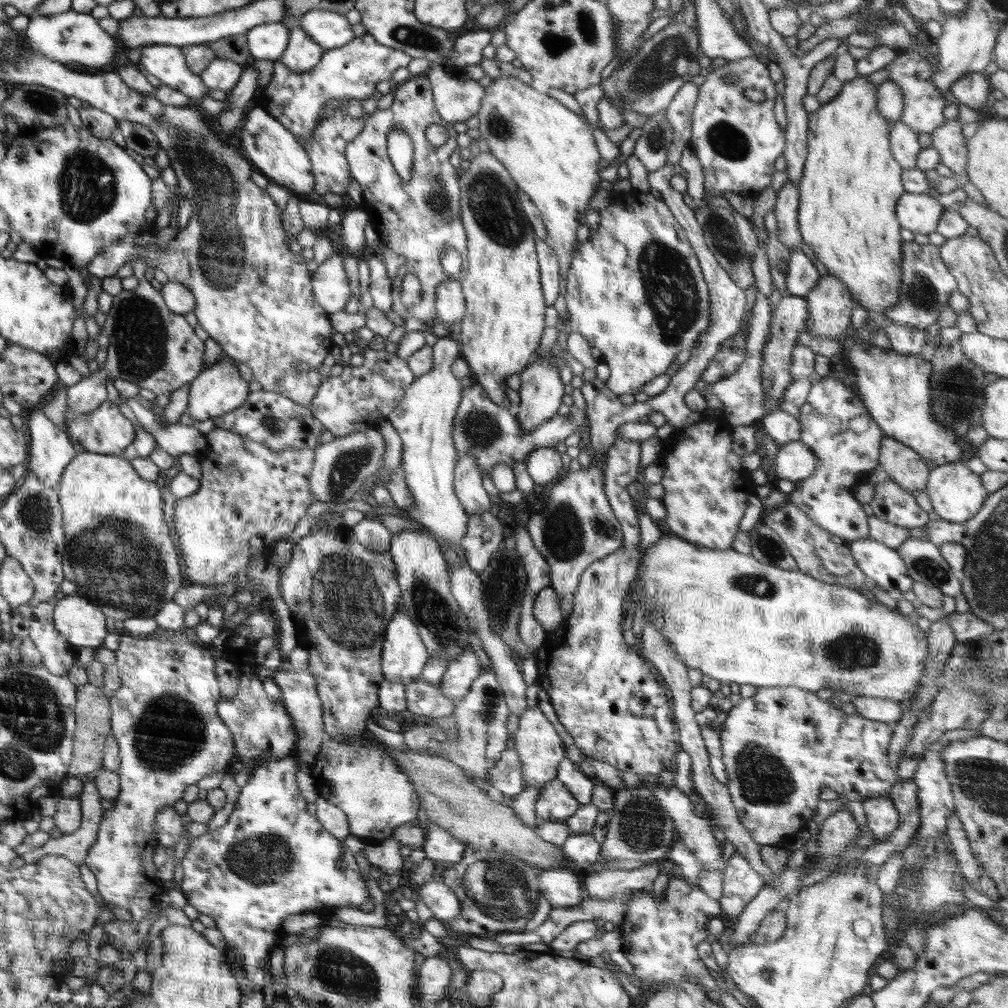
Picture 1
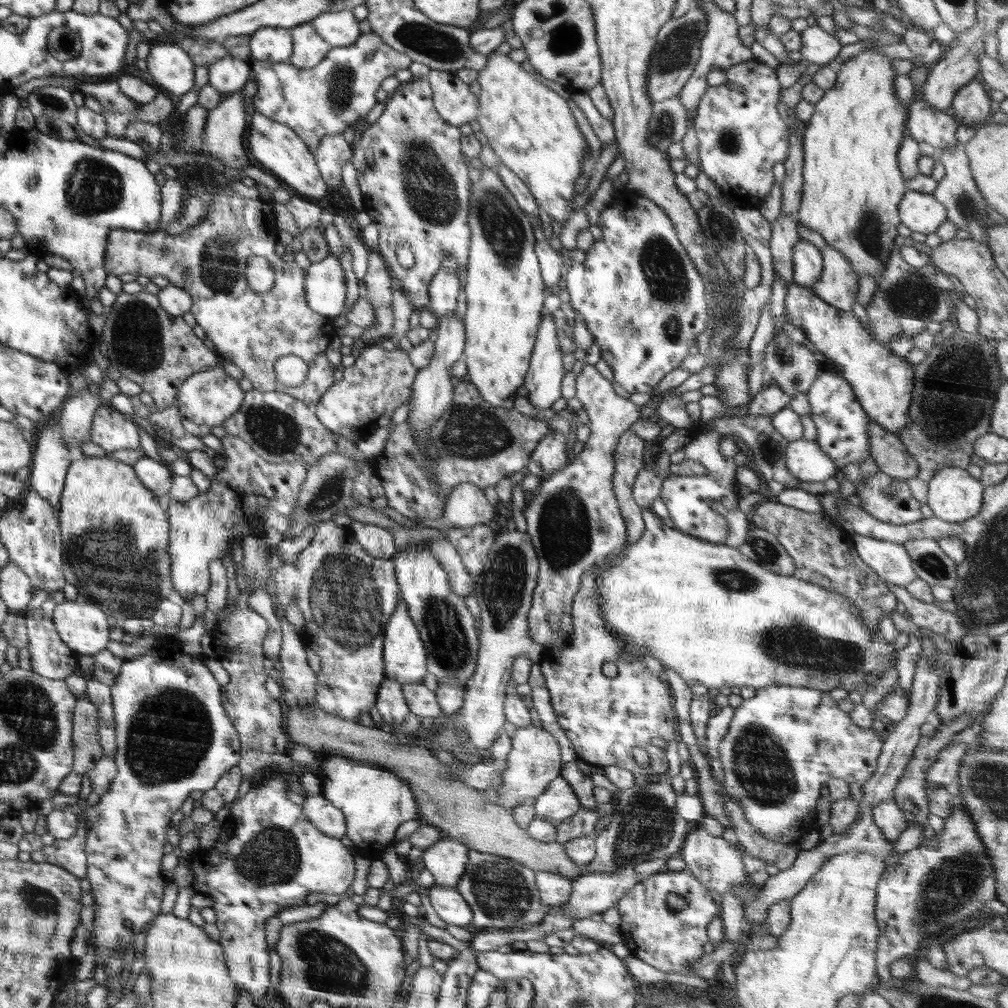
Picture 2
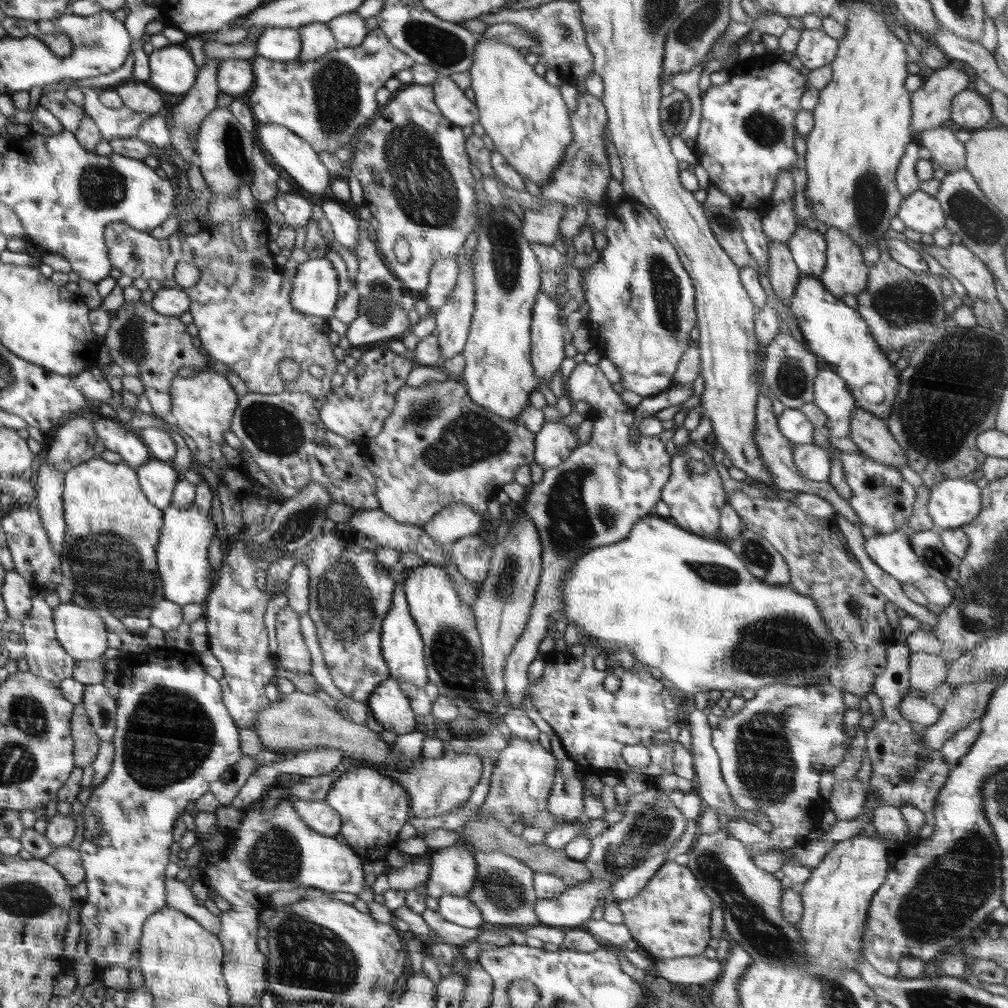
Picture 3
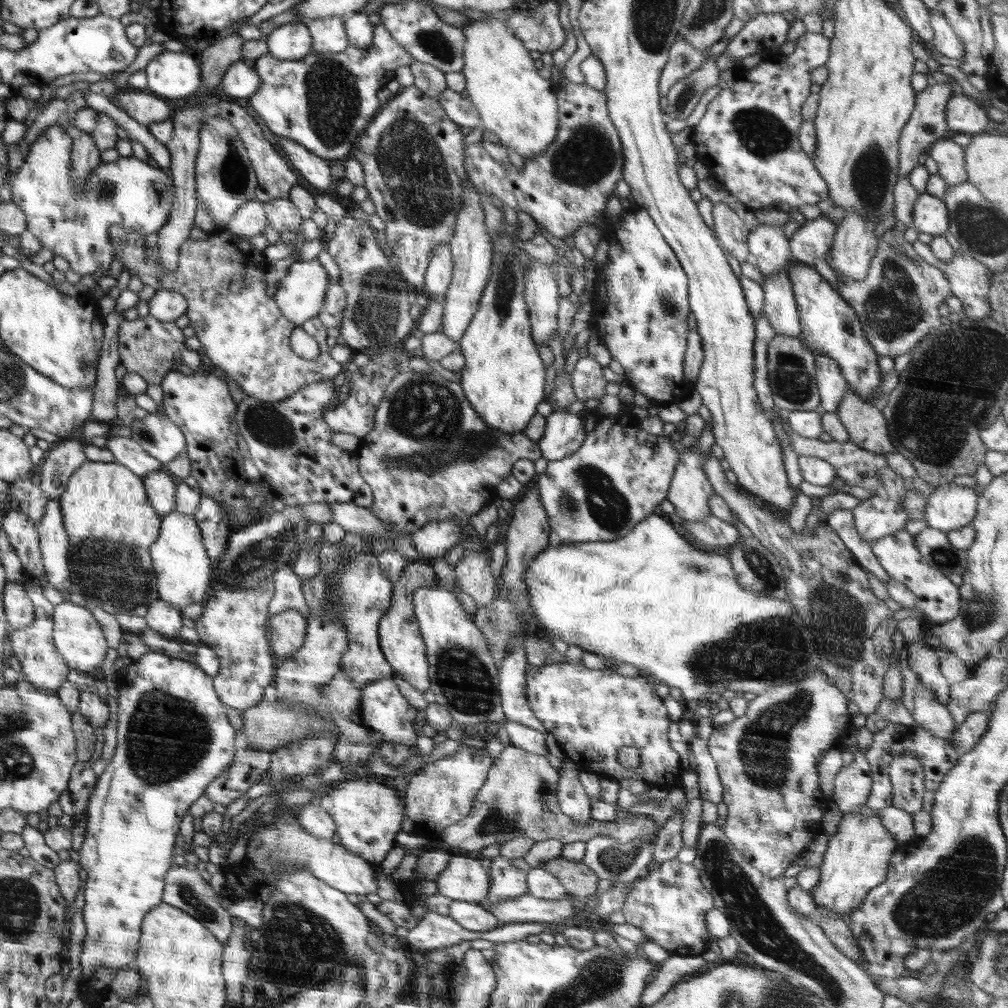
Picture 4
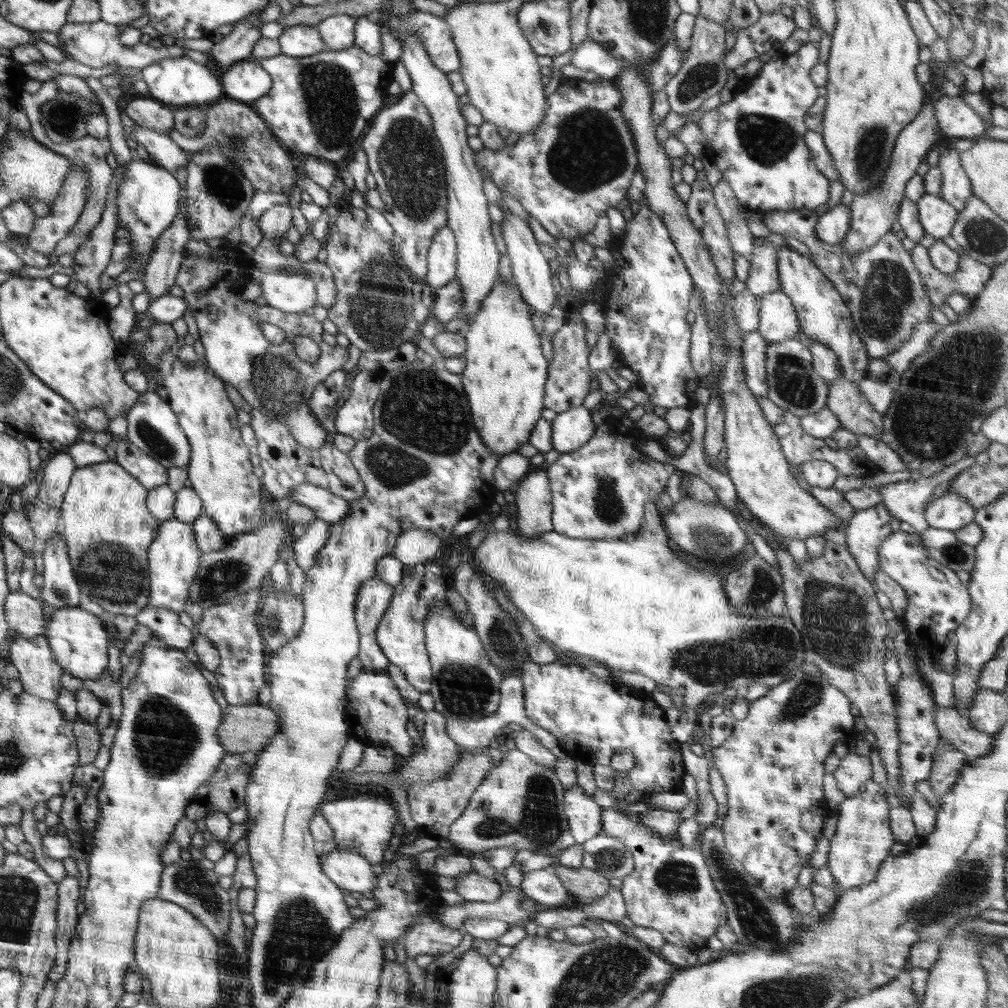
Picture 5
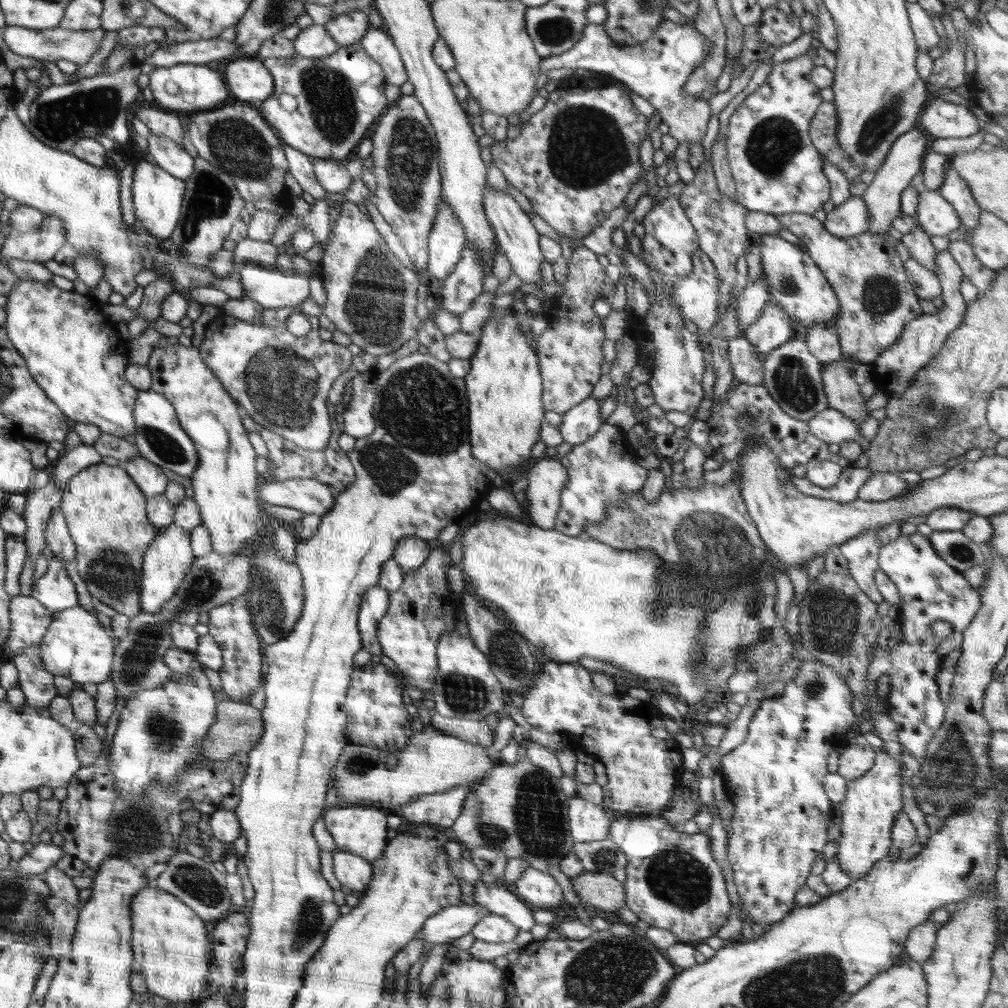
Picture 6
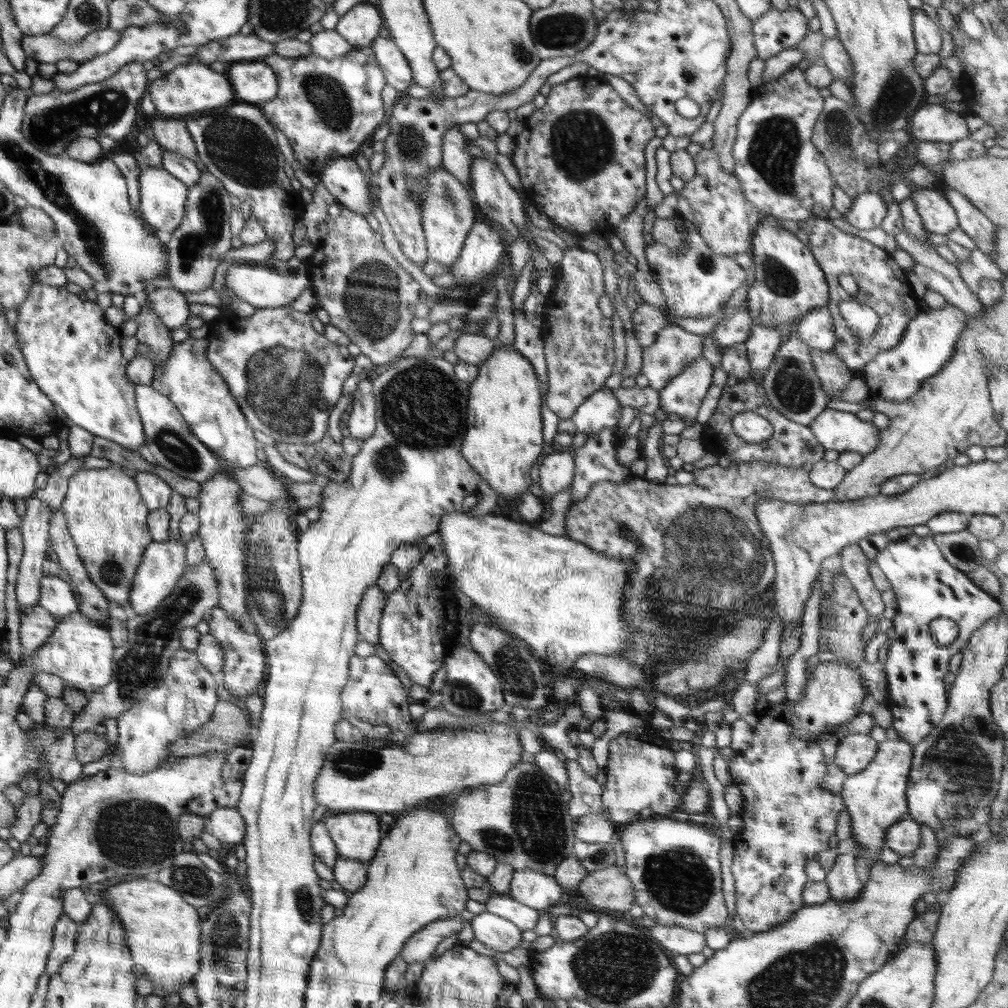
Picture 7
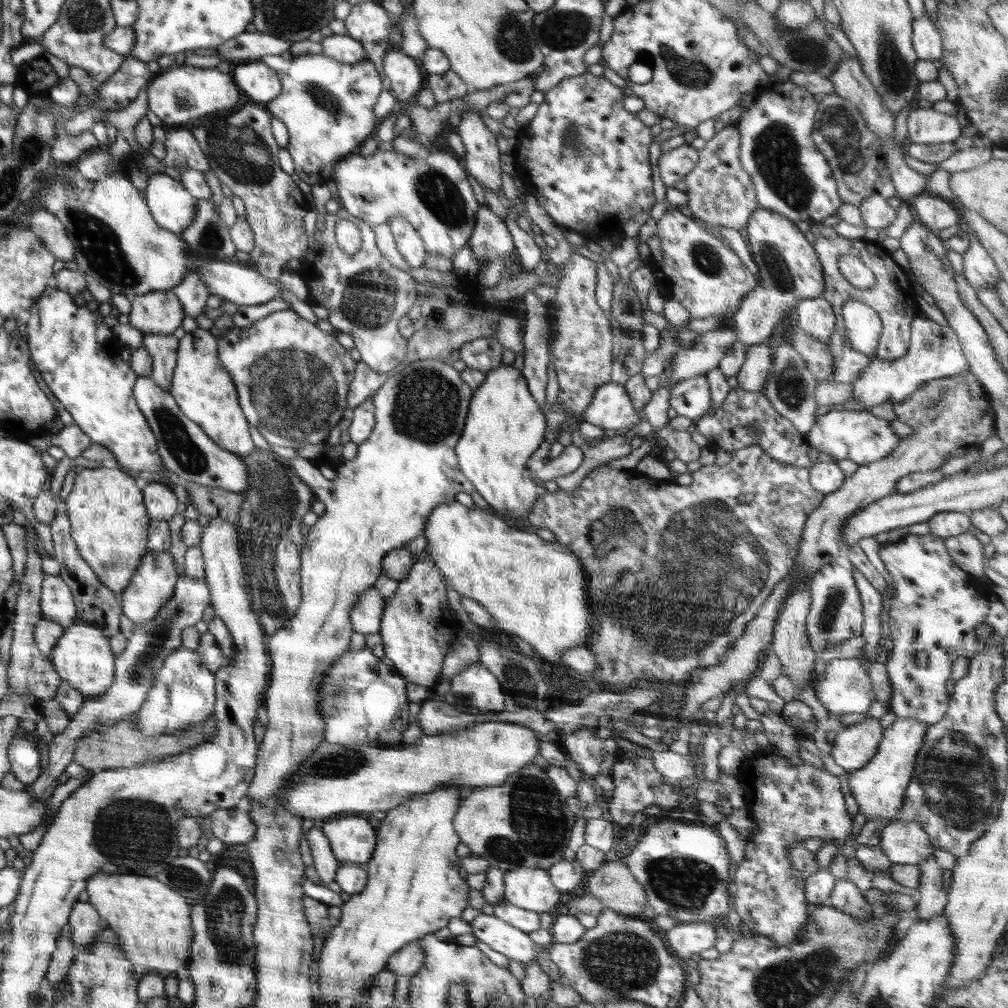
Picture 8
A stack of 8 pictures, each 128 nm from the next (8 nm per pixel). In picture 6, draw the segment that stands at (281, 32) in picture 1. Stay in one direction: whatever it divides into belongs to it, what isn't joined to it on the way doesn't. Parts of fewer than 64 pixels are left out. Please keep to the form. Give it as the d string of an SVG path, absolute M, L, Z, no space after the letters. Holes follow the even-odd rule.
M313 23L291 40L295 54L304 58L322 58L336 52L340 46L328 34L324 25Z

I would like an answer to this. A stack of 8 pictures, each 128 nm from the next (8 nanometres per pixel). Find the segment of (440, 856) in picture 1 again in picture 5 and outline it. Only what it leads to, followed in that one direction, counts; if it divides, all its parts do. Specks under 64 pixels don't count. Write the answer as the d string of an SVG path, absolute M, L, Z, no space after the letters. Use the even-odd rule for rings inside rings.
M474 869L455 876L456 894L465 902L494 902L503 893L495 879L484 877Z

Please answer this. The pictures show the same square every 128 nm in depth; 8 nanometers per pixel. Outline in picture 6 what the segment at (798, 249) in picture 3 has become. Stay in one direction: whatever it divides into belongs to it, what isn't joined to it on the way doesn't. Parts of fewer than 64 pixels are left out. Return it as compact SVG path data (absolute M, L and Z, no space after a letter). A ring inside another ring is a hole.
M851 196L840 206L835 206L824 220L824 228L838 238L848 238L866 233L870 217L865 202L860 196Z

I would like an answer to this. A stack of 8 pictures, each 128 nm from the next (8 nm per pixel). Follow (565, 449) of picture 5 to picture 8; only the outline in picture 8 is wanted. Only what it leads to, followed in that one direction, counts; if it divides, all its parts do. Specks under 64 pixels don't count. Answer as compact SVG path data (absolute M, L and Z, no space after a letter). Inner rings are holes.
M612 381L596 389L583 415L590 424L617 431L629 430L639 419L639 411L632 406L624 385Z

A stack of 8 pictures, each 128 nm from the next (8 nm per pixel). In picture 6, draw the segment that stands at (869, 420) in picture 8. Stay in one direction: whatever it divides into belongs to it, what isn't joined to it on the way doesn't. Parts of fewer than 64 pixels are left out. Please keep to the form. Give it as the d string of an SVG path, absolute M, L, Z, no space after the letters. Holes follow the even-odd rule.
M828 407L815 414L807 423L809 431L828 444L839 445L847 440L855 440L862 448L868 448L869 441L859 433L860 425L839 410Z

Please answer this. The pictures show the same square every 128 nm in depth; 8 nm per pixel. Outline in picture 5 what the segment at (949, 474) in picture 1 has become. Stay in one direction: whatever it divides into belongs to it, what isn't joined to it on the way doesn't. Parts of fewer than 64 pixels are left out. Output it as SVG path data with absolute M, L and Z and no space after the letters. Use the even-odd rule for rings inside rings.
M946 491L925 507L924 516L932 528L955 531L974 520L975 508L958 493Z

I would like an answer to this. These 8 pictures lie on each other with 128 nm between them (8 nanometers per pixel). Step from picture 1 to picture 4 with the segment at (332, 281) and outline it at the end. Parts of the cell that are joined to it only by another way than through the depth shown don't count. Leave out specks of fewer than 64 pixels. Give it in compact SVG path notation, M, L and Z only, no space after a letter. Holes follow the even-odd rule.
M318 259L296 261L290 265L287 273L280 277L280 286L276 291L274 298L281 310L281 313L300 326L305 320L317 317L323 310L323 304L329 285L328 273L322 267Z

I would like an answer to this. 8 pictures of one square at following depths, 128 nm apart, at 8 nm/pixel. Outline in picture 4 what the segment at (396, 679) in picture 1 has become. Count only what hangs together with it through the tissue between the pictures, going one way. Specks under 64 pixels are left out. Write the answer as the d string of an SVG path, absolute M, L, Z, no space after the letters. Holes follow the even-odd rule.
M430 561L410 562L402 572L402 576L393 583L392 601L389 610L380 620L378 640L395 674L399 674L416 690L424 693L430 689L429 666L425 653L425 644L422 639L416 616L414 615L414 604L412 594L420 588L429 587L437 575L431 566Z

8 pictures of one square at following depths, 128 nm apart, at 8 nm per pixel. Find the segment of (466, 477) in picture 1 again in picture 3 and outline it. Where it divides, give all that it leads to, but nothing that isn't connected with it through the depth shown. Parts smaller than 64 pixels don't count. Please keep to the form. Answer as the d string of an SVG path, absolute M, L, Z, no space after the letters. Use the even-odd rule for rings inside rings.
M464 503L449 504L426 524L424 532L436 542L450 545L455 540L476 534L482 526L482 515Z

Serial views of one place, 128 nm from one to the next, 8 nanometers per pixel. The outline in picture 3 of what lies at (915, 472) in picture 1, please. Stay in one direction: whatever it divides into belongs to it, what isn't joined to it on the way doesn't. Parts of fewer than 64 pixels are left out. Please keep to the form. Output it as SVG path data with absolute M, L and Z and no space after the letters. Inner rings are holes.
M858 406L851 416L849 437L860 452L876 462L894 466L899 470L907 465L904 449L892 436L886 420Z

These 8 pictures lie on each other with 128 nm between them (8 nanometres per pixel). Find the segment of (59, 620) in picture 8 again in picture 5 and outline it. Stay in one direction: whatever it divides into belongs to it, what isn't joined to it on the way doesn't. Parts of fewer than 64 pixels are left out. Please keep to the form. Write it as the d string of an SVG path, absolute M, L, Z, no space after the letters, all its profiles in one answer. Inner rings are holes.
M54 535L45 540L40 567L44 584L38 590L38 598L54 610L76 607L82 596L82 589L75 578L75 569L66 548L63 535Z

